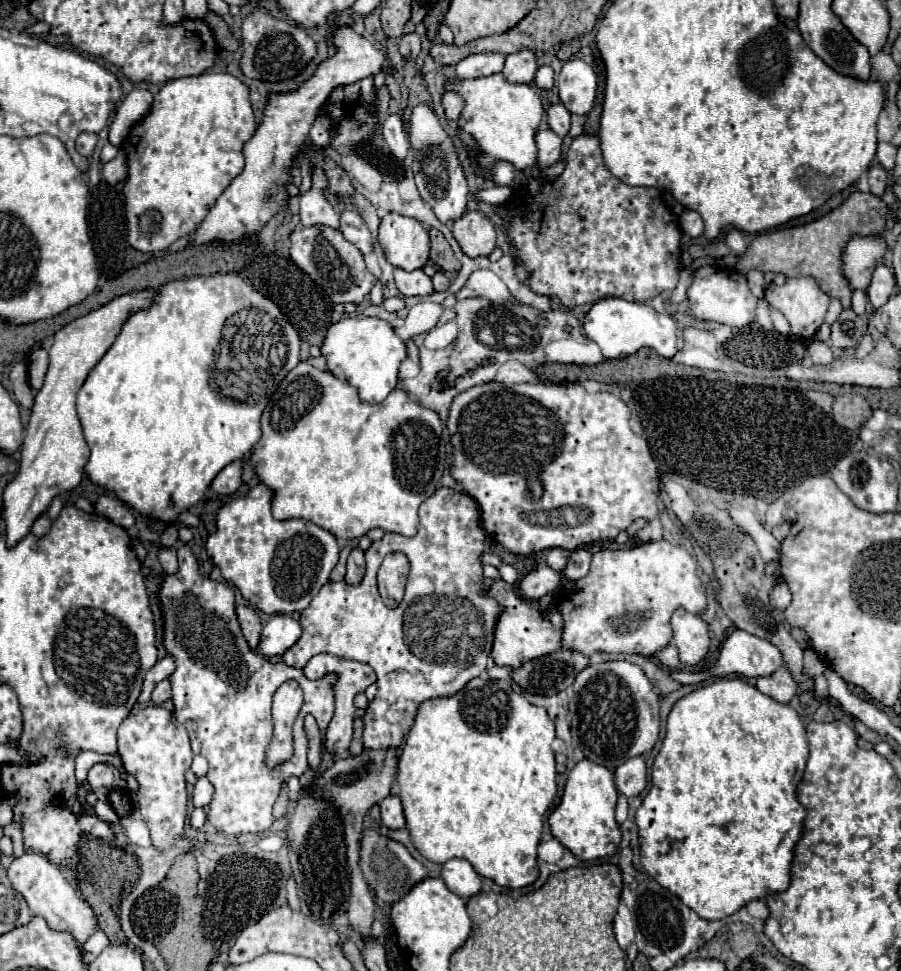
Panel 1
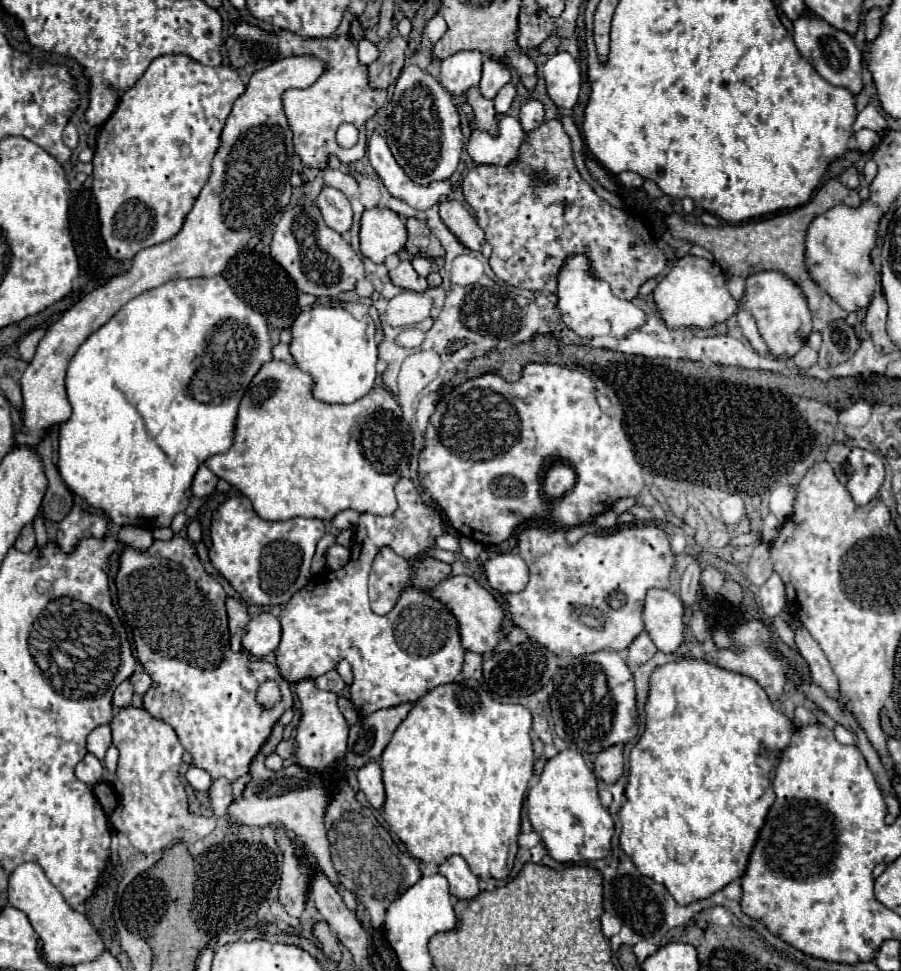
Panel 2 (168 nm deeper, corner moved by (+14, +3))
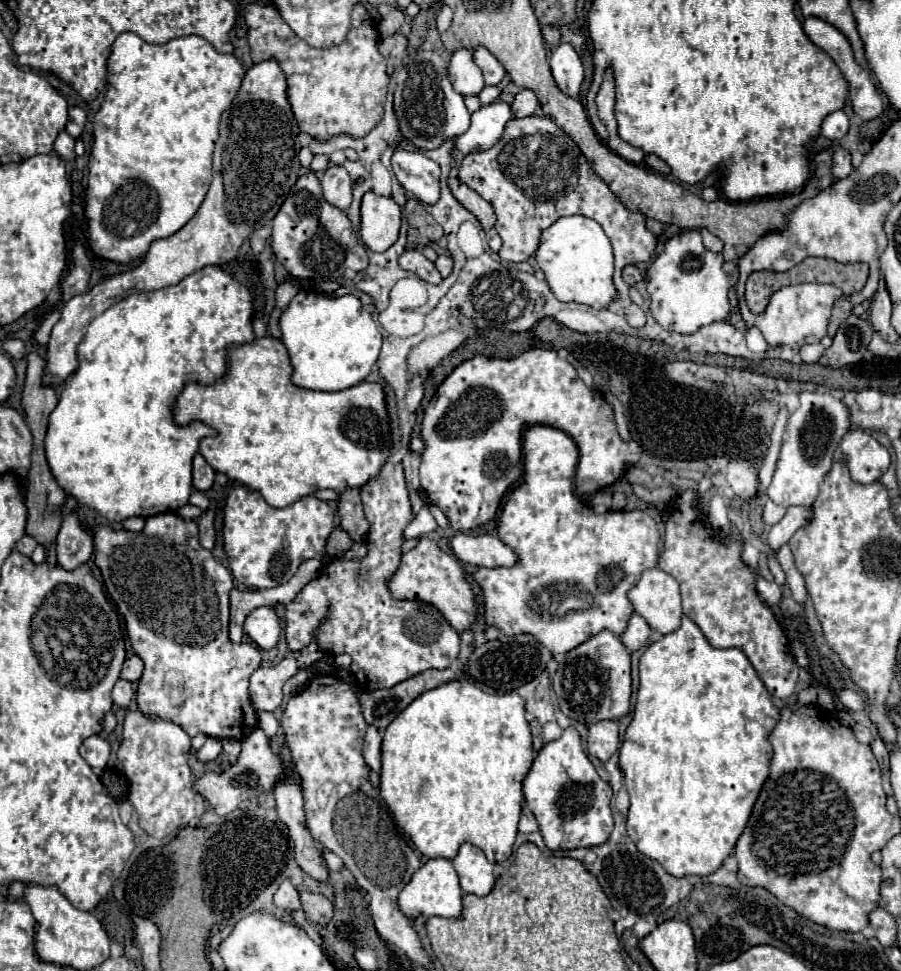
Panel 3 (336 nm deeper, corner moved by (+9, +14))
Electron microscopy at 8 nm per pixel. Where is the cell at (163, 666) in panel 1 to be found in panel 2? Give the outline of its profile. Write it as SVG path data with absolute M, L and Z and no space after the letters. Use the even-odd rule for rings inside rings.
M126 680L126 682L122 682L116 690L114 690L114 698L112 698L112 704L116 706L116 708L126 708L126 706L130 706L130 702L132 702L132 688L130 688L130 682Z

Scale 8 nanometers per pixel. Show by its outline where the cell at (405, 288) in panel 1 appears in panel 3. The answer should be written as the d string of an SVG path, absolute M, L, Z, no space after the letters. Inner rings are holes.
M411 249L411 251L405 251L401 257L399 257L399 265L405 269L405 271L411 271L415 275L419 275L423 281L427 283L439 283L441 281L441 275L439 271L435 269L435 265L423 257L423 253Z

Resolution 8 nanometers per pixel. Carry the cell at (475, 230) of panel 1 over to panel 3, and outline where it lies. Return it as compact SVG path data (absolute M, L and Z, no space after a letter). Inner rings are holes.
M449 179L449 189L453 193L453 197L467 209L471 211L479 223L483 225L485 231L493 229L495 225L495 213L493 213L493 207L483 199L479 197L479 193L475 193L473 189L469 189L465 183L461 183L459 179Z

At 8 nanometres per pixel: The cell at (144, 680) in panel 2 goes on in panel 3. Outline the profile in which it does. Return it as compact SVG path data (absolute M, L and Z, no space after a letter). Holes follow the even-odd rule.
M131 655L125 663L123 663L123 671L121 671L121 677L127 679L127 681L139 681L143 675L143 661L141 657L137 655Z

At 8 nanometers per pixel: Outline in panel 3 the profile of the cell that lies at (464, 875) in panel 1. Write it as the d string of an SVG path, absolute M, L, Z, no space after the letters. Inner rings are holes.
M471 843L461 845L457 857L453 859L453 865L459 875L463 893L473 893L473 895L485 897L493 889L493 885L495 885L493 865L487 861L485 853L479 847L475 847Z

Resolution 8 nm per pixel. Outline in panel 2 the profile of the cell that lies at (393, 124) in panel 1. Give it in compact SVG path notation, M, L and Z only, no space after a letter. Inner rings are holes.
M374 134L370 138L368 158L376 174L382 178L386 190L394 198L408 202L416 210L428 210L432 204L436 204L452 192L452 186L448 182L432 182L428 186L420 186L412 178L408 178L402 166L394 160L386 144L386 138L380 134Z

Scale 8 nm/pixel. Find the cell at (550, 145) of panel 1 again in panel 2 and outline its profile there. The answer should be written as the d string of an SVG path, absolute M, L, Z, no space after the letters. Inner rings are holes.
M510 114L498 116L498 132L472 130L466 142L466 154L476 164L510 164L518 156L524 130Z

